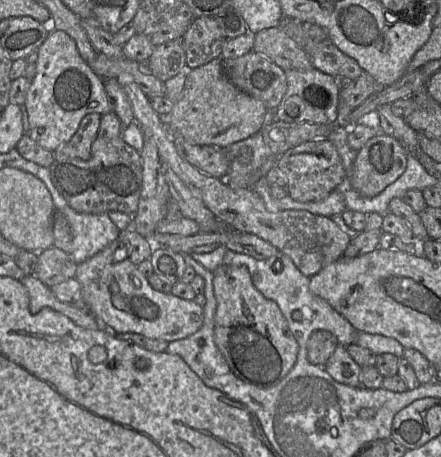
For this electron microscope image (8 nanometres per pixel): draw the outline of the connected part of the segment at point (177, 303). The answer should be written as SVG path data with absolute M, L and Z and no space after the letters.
M118 239L77 265L79 281L88 310L111 332L134 332L167 342L186 338L203 325L204 309L194 300L155 290L127 257Z

